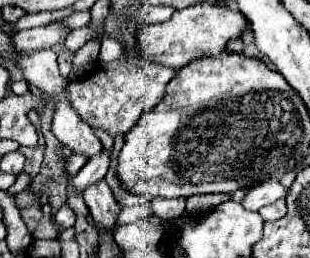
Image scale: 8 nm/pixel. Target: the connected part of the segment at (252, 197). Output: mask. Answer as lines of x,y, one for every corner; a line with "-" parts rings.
275,179
271,181
265,181
265,183
259,183
255,187
251,187
245,197
241,199
241,205
249,211
259,211
261,207
277,201
277,199
283,199
287,195
287,189
283,189

